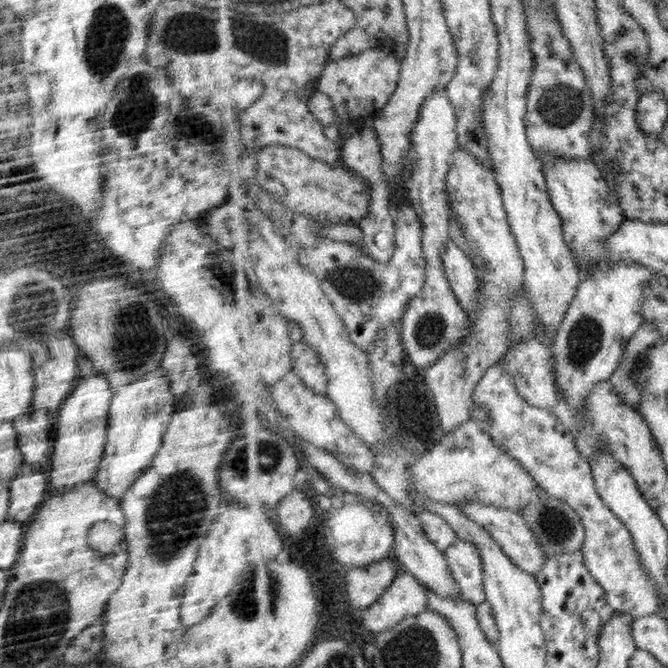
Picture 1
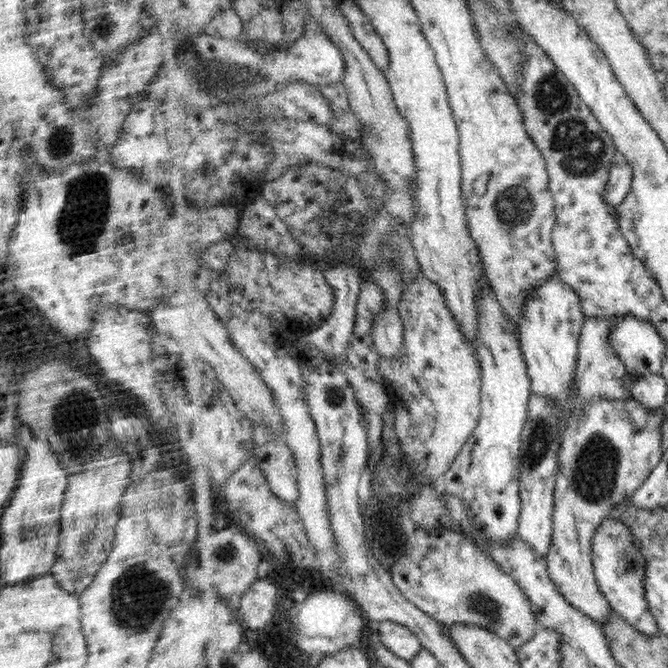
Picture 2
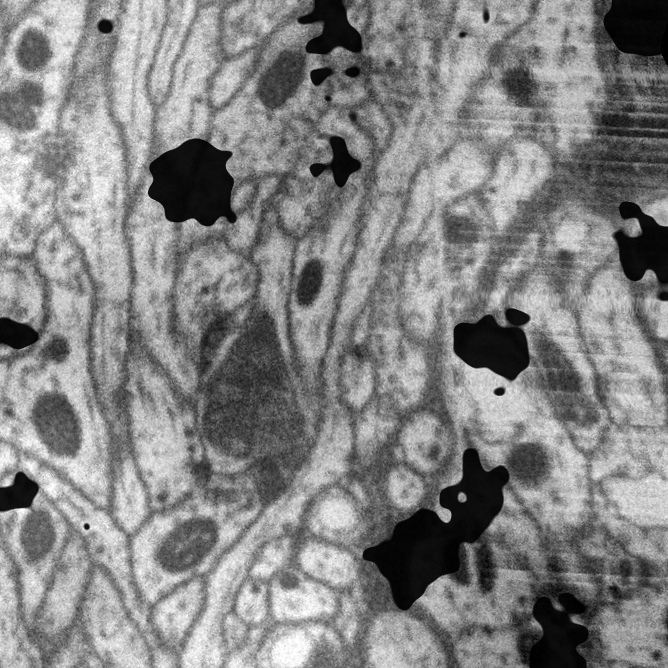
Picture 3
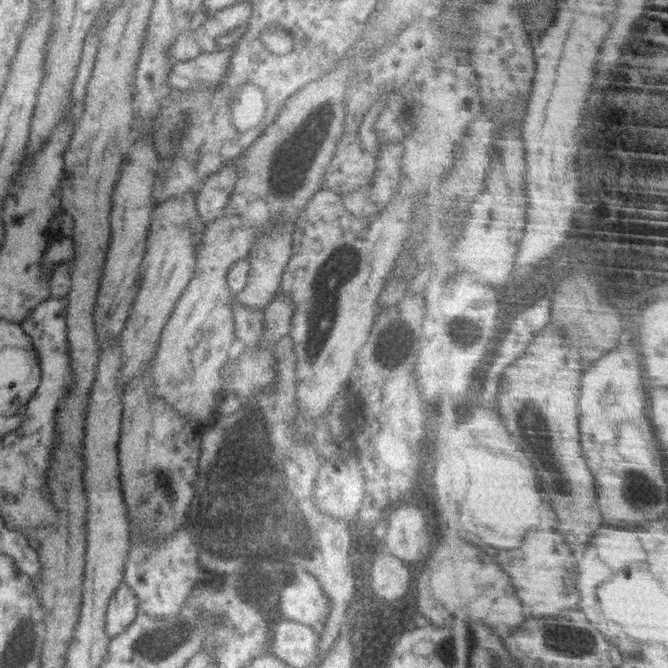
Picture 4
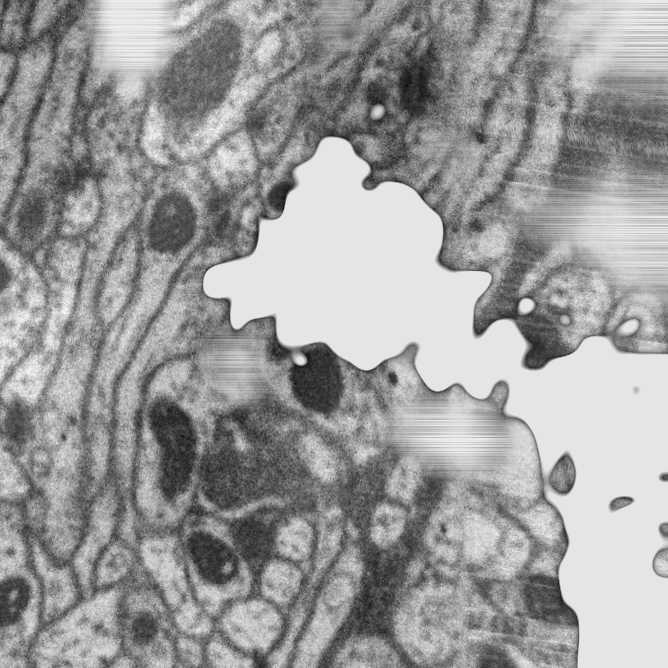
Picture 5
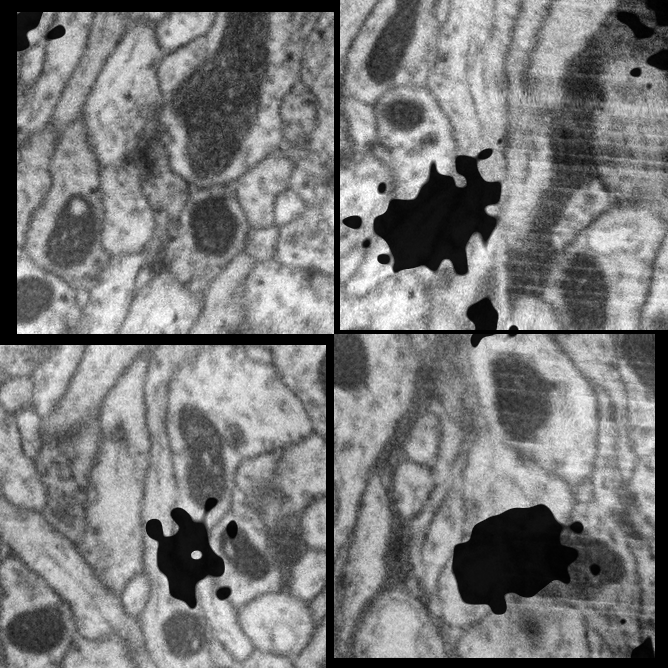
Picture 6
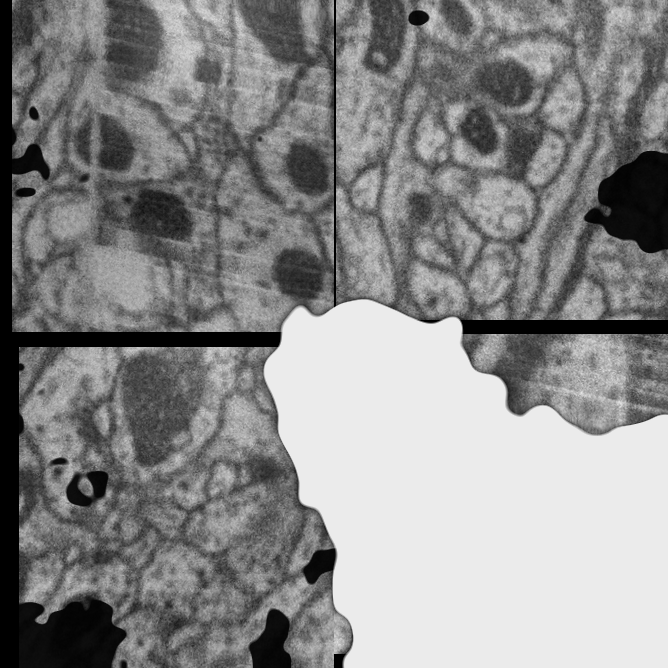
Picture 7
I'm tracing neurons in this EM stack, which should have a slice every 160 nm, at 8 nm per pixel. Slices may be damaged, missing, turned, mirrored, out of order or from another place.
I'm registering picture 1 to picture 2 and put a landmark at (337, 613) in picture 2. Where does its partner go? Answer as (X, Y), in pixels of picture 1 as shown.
(383, 511)

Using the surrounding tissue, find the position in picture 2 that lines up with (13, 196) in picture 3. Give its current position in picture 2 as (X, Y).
(602, 237)

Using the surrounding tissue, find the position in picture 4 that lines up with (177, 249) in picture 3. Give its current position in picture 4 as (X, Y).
(181, 337)

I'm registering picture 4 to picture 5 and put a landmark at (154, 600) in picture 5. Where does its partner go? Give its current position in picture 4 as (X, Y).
(152, 659)

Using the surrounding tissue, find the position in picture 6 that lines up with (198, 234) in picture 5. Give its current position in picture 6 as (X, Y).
(243, 240)

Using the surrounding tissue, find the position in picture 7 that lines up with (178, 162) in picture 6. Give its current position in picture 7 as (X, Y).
(132, 432)

